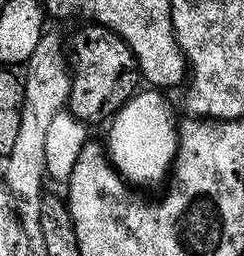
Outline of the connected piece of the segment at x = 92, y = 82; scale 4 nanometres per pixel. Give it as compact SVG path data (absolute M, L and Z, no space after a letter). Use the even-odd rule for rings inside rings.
M92 23L91 28L75 36L75 45L70 45L69 60L73 65L69 111L87 126L98 120L106 121L115 115L130 100L127 95L127 56L135 57L133 50L111 28Z

